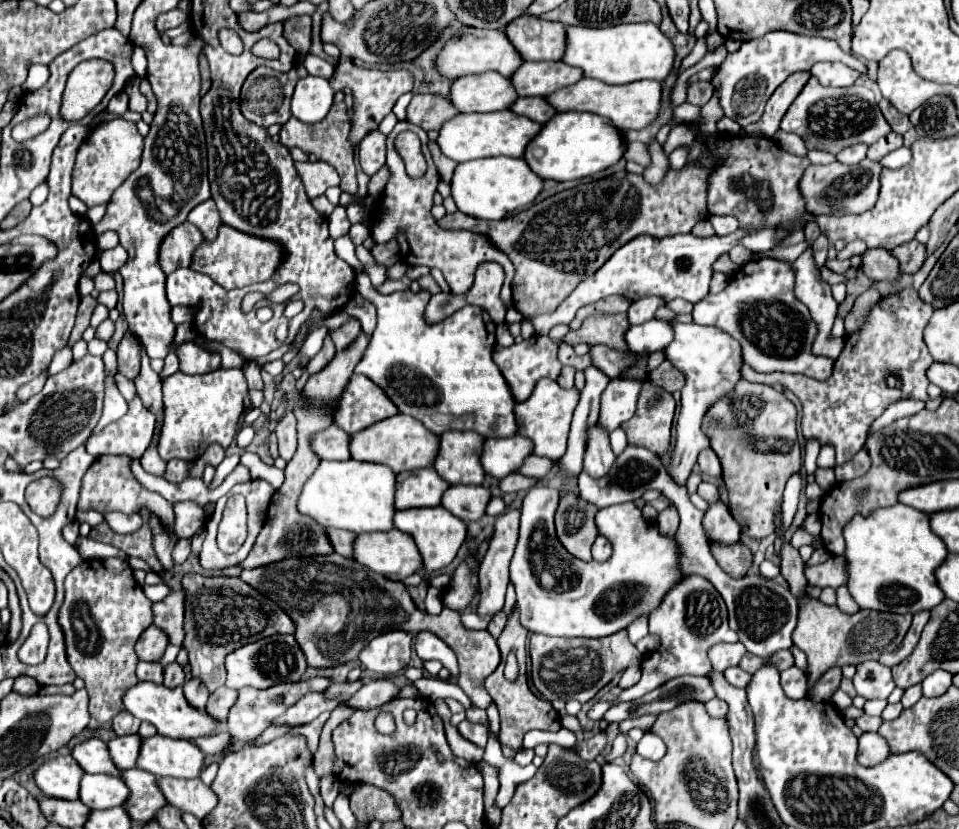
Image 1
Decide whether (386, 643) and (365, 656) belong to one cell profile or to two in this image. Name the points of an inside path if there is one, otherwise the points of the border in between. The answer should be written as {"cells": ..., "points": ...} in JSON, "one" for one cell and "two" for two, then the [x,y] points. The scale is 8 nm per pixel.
{"cells":"one","points":[[375,653]]}

